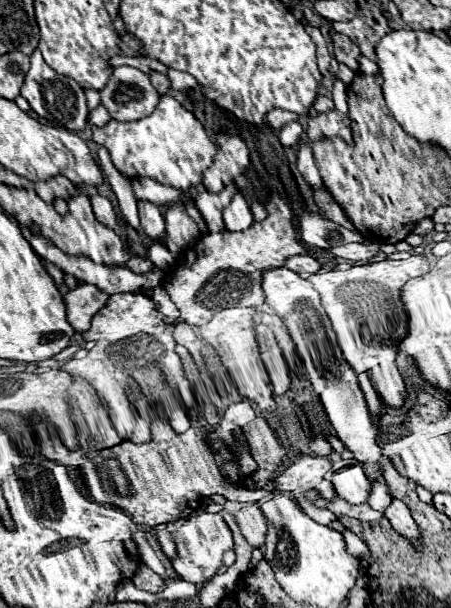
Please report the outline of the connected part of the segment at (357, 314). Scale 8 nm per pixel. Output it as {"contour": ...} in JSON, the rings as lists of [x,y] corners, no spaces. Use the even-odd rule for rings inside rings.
{"contour":[[[411,255],[405,261],[379,261],[367,265],[355,265],[347,271],[324,271],[309,277],[313,287],[321,295],[321,303],[333,323],[339,347],[347,363],[355,373],[371,371],[376,389],[385,405],[403,407],[405,403],[405,383],[397,369],[395,357],[399,343],[407,333],[407,315],[399,299],[399,291],[405,281],[419,277],[429,271],[429,261],[425,255]],[[371,327],[371,331],[369,331]],[[393,389],[393,391],[389,391]]]}

